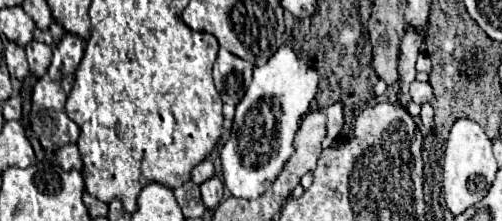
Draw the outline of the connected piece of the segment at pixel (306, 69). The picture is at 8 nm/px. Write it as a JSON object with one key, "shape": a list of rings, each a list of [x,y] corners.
{"shape":[[[291,46],[279,48],[265,66],[253,70],[253,82],[237,104],[229,142],[221,150],[223,184],[235,198],[259,198],[283,170],[293,152],[295,130],[317,92],[319,76]]]}

